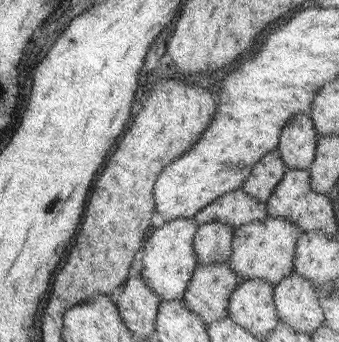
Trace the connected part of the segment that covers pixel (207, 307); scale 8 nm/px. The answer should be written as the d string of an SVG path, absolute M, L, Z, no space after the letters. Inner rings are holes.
M229 262L201 263L193 270L182 299L187 308L211 324L228 315L229 298L243 281L244 278L231 269Z

